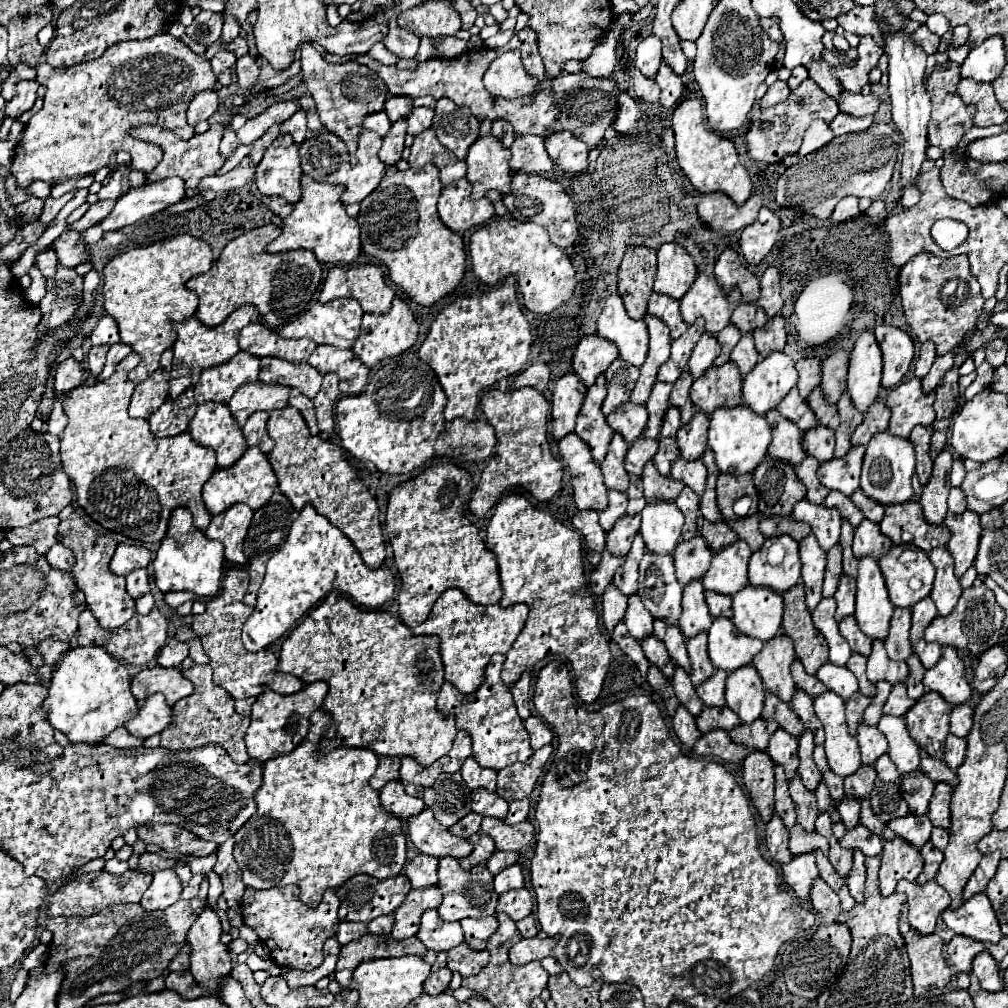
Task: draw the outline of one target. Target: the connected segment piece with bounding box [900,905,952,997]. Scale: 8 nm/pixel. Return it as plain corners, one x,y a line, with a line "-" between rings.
906,905
900,915
900,933
904,937
908,957
912,963
912,979
914,979
914,995
924,995
928,989
944,989
950,983
952,971
942,953
940,935
920,935
916,933
906,919

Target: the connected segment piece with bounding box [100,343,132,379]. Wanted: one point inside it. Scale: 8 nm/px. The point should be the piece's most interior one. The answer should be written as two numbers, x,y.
117,352

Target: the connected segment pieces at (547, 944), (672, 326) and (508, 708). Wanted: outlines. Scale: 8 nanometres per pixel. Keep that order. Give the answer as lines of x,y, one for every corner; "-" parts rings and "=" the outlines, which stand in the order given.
558,937
522,939
510,949
510,963
526,965
530,961
542,961
544,957
552,955
552,949
556,943
558,943
=
652,293
650,301
648,301
648,315
660,317
668,325
672,339
678,339
688,329
688,325
680,317
680,303
674,301
672,297
=
504,655
490,657
490,663
486,667
486,683
476,693
470,693
470,695
460,693
446,681
444,687
440,689
438,703
436,703
436,709
442,715
452,715
456,719
458,731
462,729
462,731
470,733
474,759
482,767
496,769
496,771
500,771
516,761
526,763
526,761
530,761
530,757
534,753
530,747
528,733
524,729
524,721
516,713
516,705
514,705
510,687
504,685
500,679
502,663
504,663

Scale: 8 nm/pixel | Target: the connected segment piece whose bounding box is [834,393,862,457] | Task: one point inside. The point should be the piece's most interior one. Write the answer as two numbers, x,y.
849,417

